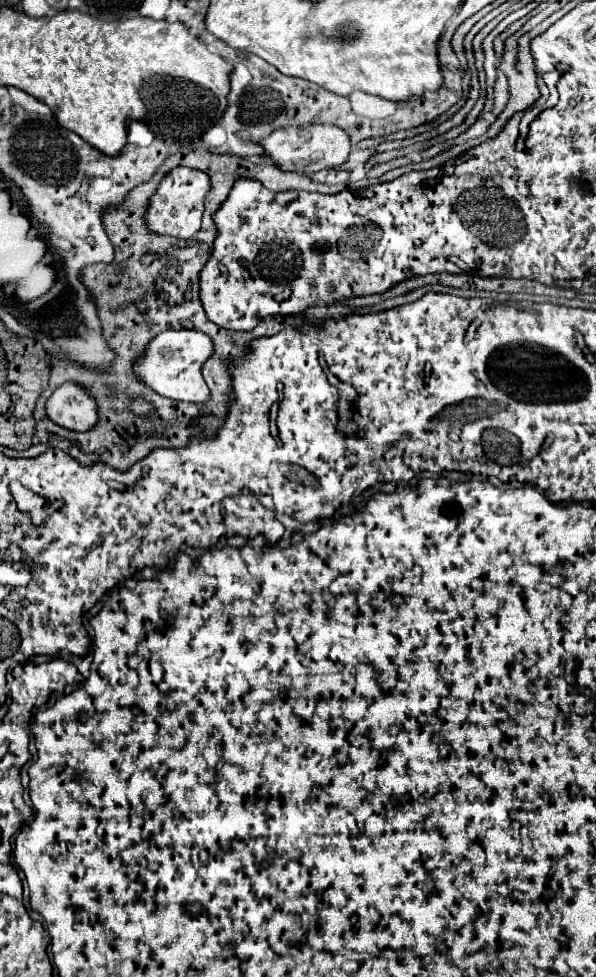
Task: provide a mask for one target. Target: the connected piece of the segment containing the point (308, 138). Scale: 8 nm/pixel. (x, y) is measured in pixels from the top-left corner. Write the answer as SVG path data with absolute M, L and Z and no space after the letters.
M305 125L305 127L287 127L273 131L265 141L265 155L273 159L283 171L295 171L303 175L313 175L327 167L337 167L349 159L351 141L349 135L335 125Z

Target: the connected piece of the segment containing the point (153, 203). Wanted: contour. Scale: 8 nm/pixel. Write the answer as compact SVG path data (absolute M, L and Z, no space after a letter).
M177 167L173 173L167 173L167 177L161 181L159 189L149 201L147 209L147 225L151 231L161 235L173 235L179 239L189 239L201 229L201 217L203 217L203 203L205 195L211 189L209 175L199 169L189 167Z

